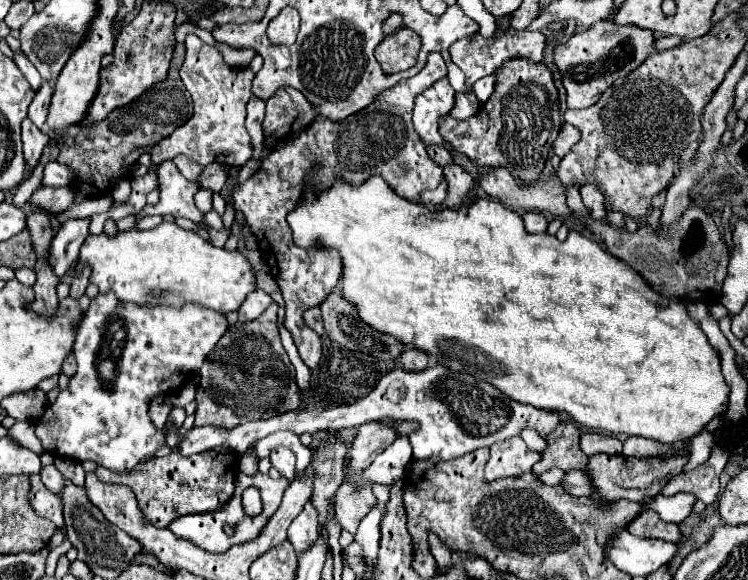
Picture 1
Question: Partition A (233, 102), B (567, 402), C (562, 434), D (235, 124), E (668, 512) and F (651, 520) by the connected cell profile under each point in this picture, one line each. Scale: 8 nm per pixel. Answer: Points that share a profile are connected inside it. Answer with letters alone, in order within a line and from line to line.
A D
B
C
E
F

